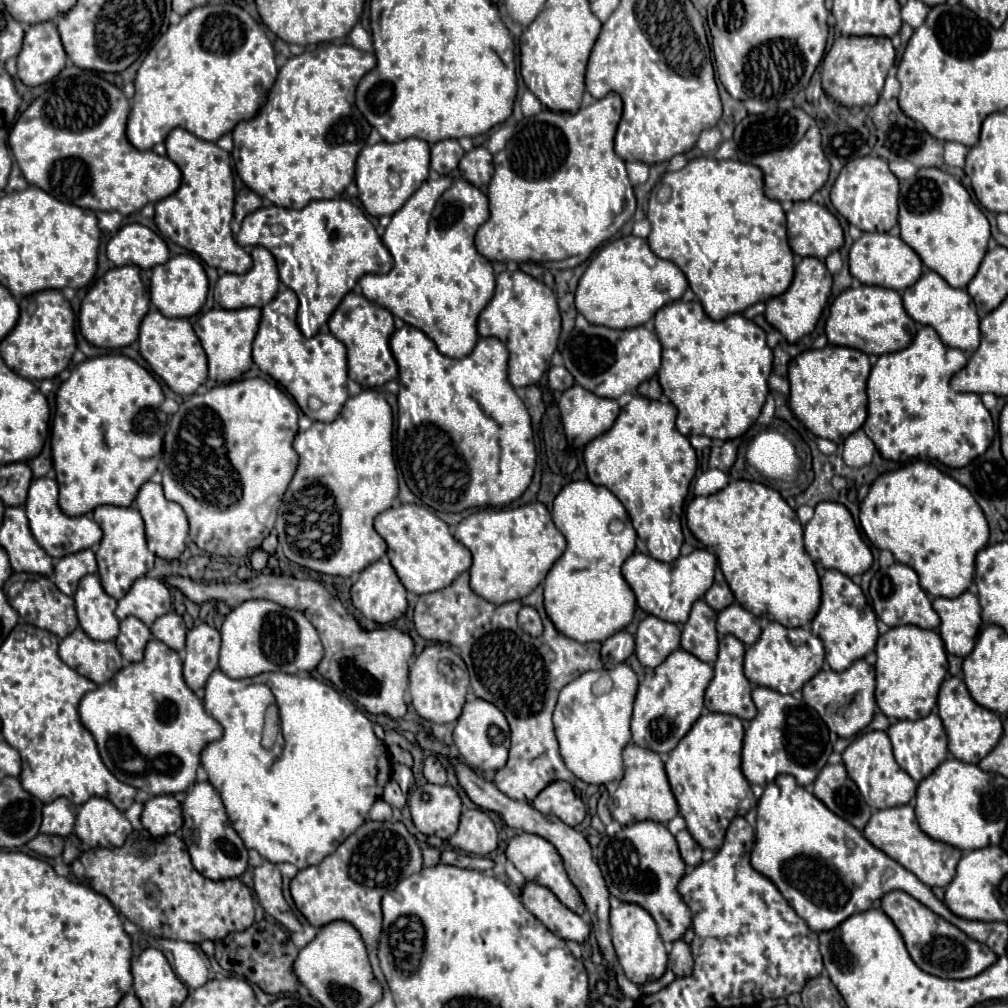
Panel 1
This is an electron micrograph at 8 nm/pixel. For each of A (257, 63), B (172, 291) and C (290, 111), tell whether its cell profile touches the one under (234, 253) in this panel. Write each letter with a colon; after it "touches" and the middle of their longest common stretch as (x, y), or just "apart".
A: touches (190, 132)
B: touches (196, 256)
C: touches (231, 162)

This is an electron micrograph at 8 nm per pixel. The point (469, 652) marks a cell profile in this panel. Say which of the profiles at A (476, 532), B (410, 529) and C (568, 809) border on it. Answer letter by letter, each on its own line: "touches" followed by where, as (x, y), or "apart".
A: touches (491, 601)
B: touches (444, 587)
C: touches (547, 785)

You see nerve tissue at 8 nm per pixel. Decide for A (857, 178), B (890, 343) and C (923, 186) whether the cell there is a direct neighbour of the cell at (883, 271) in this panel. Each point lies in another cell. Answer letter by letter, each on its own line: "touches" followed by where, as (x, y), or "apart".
A: touches (878, 231)
B: touches (882, 287)
C: touches (911, 248)

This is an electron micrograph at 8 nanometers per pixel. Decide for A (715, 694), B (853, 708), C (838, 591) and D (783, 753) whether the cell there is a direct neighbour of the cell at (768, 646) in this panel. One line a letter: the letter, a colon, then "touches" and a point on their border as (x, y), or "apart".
A: touches (743, 670)
B: touches (811, 678)
C: touches (822, 642)
D: touches (775, 690)

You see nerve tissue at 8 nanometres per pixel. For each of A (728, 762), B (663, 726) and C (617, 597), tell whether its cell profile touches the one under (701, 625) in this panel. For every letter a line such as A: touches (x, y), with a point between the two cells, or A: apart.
A: apart
B: touches (695, 656)
C: apart

